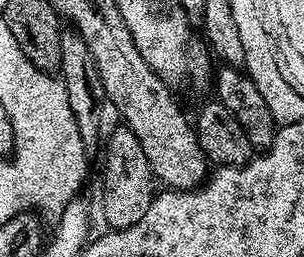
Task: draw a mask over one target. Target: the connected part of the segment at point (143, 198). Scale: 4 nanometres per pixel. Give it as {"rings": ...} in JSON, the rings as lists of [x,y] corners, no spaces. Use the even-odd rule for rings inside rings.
{"rings":[[[119,124],[119,129],[109,130],[108,136],[104,141],[104,149],[106,145],[106,170],[102,173],[102,215],[111,230],[128,229],[134,226],[144,217],[148,207],[156,192],[156,178],[152,167],[148,163],[148,155],[144,155],[144,147],[140,147],[140,139],[136,139],[136,135],[125,124]]]}

